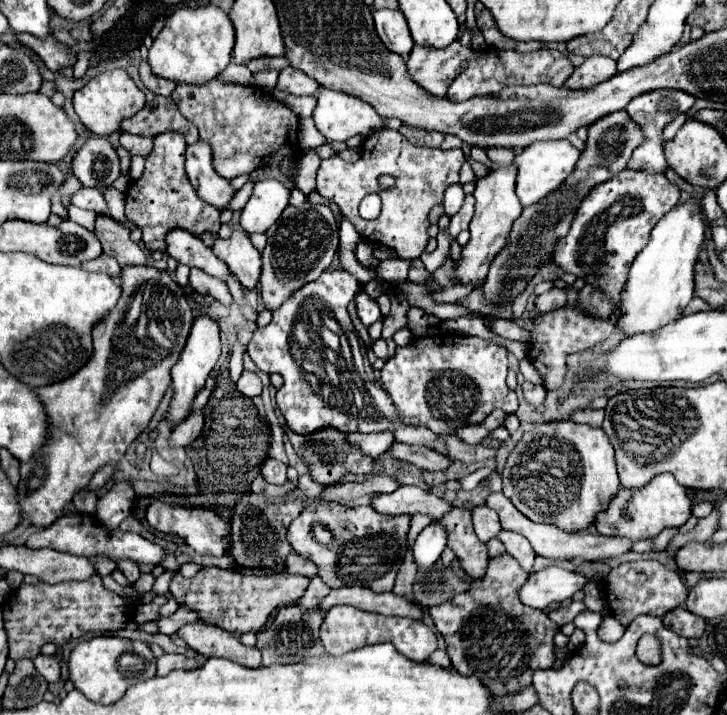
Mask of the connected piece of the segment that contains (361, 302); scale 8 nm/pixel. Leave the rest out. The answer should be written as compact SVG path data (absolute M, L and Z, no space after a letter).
M359 292L355 296L355 306L357 306L357 314L365 326L371 326L373 322L377 322L381 318L379 304L373 298L369 298L367 292Z

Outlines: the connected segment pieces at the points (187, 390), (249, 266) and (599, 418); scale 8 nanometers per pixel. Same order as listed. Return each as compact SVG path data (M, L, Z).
M201 312L201 314L195 316L191 332L189 332L189 338L187 338L187 344L185 344L185 348L183 348L177 364L171 370L175 390L173 390L173 402L171 402L169 414L171 414L173 422L175 422L175 426L179 422L183 422L185 416L189 414L189 408L193 404L195 394L199 392L199 388L203 388L205 380L209 378L209 372L213 370L213 366L219 360L219 354L221 354L221 338L219 338L217 318L211 316L211 314L207 314L207 312Z
M237 230L227 240L217 240L213 246L217 258L227 262L227 268L241 282L243 288L253 290L259 284L261 258L249 236L243 230Z
M581 408L581 410L575 410L571 414L571 420L577 422L577 424L589 424L589 426L601 426L603 422L603 410L595 410L595 408Z

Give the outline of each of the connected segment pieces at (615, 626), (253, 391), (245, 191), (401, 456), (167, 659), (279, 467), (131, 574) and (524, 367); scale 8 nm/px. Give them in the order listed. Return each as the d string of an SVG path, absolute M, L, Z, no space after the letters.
M605 616L597 630L597 634L603 642L617 642L623 636L623 632L625 632L625 628L613 616Z
M243 372L243 376L237 382L237 390L247 398L259 396L261 394L261 380L251 372Z
M247 182L247 184L233 196L233 202L227 204L227 208L221 208L221 210L231 210L231 212L241 210L241 208L247 204L247 200L251 198L251 192L253 192L253 182Z
M393 442L393 446L387 450L387 454L401 462L409 462L421 470L445 470L453 462L425 446L409 446L409 444L401 444L401 442Z
M165 654L157 660L157 676L167 676L173 670L195 670L199 668L199 660L191 660L183 654Z
M267 458L261 466L261 476L265 482L271 482L271 484L285 484L287 482L287 466L279 460L273 460L273 458Z
M115 560L117 568L125 574L125 578L129 580L129 584L135 584L137 578L141 576L141 570L139 570L139 564L137 562L129 562L129 560Z
M519 360L519 370L525 376L525 380L529 380L529 382L535 382L535 384L543 382L541 376L539 376L539 372L533 368L533 364L529 360Z

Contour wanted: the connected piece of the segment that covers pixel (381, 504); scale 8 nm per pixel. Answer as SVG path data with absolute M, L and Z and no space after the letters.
M399 486L391 494L373 494L371 496L371 506L381 512L381 514L429 514L433 520L441 520L443 514L451 508L449 502L443 498L425 492L421 488L409 488Z

